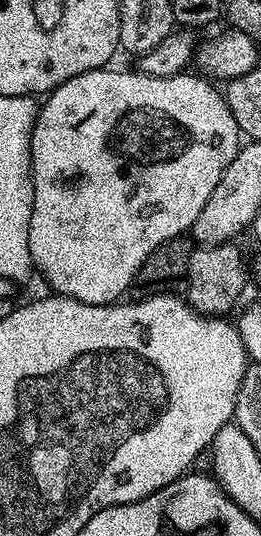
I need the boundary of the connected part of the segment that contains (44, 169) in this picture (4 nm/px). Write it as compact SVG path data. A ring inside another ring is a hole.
M113 67L92 69L82 75L74 75L66 83L62 83L43 98L39 106L36 122L32 128L30 139L30 159L32 160L32 190L34 203L30 215L30 255L37 274L48 280L49 290L59 296L72 297L82 303L91 305L111 305L119 302L120 297L129 288L133 288L136 273L146 263L146 255L154 251L154 247L162 247L170 239L187 234L197 219L202 207L210 199L216 181L219 180L226 167L234 159L242 145L242 134L238 123L234 123L234 115L230 111L224 94L211 80L203 76L191 77L185 71L173 77L152 77L148 73L133 71L119 73Z

